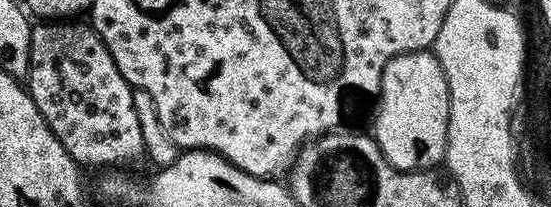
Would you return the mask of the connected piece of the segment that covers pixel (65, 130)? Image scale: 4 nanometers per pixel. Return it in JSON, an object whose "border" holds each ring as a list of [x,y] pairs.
{"border":[[[40,21],[33,24],[28,50],[26,86],[29,95],[50,125],[62,147],[82,167],[90,165],[126,165],[145,154],[141,122],[134,108],[134,89],[122,77],[100,35],[89,24],[76,21]]]}

